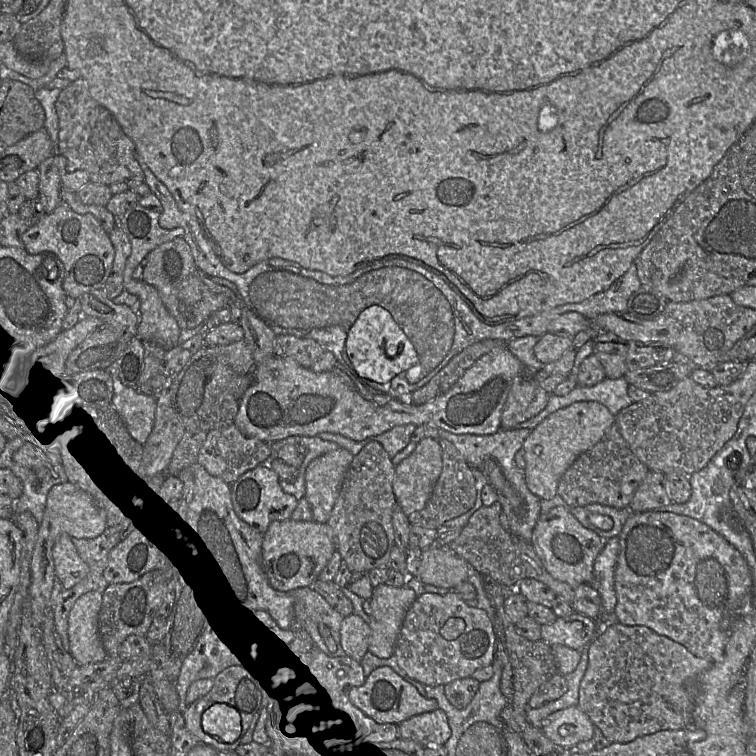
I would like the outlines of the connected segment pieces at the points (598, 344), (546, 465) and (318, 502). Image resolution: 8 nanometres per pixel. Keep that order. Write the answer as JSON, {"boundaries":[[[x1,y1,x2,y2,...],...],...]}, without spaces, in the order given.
{"boundaries":[[[598,332,594,337,593,354,604,367,606,378,618,379,627,373,628,344,611,332]],[[597,401,575,402,544,419,531,431,522,446,529,491,540,499,552,499,566,470,582,453,596,445,615,422,615,416]],[[339,447,314,458,307,466,304,497,310,504,312,520,328,521,353,457,348,450]]]}

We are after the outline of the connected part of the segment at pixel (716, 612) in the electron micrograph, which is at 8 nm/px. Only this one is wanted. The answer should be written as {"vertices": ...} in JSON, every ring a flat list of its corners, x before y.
{"vertices":[[645,511,631,514,621,529,619,540,620,551,614,574,614,587,617,598,614,619,627,626,645,626,658,635,668,637,674,642,681,644,696,657,711,662,721,661,724,656,728,633,732,623,740,615,747,612,751,604,754,604,755,601,751,570,743,555,726,539,707,525,688,516,672,512]]}

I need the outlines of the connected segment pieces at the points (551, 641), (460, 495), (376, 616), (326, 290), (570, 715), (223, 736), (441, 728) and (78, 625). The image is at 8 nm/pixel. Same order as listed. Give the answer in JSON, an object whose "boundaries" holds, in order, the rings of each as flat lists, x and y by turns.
{"boundaries":[[[573,612,566,617,557,617,551,624,541,625,541,639,550,646,564,645,580,650,598,633,598,623,587,616]],[[439,438,438,442,442,451,441,473,425,507,407,517,411,525,436,530,447,520,457,518,469,511,476,500,476,482,471,467,451,442,442,438]],[[380,584,373,588,368,651,379,658,394,654,405,615,416,598,414,590,405,586]],[[136,154,135,159,143,171,144,182,161,203,159,226,166,230,174,228,184,230,183,238,189,245,199,270,209,276,220,277,233,283,246,306,276,335,312,338,325,351,333,353,340,365,344,363,346,366,349,365,350,372,355,377,358,375,378,384,391,382,388,394,392,397,411,394,423,387,454,356,476,342,485,339,508,342,524,336,541,337,548,332,548,326,554,319,567,312,580,313,589,320,601,314,626,313,629,298,642,286,637,267,633,262,628,271,608,289,582,302,561,305,511,322,489,325,481,321,471,307,444,280,424,267,403,258,387,258,373,262,345,276,331,276,325,272,306,269,293,261,281,258,264,260,244,273,234,273,222,264,203,236,198,222,178,208,167,187,155,177,142,157]],[[578,706,556,711,544,720,543,733,556,745,572,749,582,741,590,740,595,725]],[[214,703,202,715,206,733,225,743,232,743,244,735,242,711,232,703]],[[441,709,418,714,397,725,397,738,412,740,424,748,442,746,451,730]],[[90,591,81,595,70,611,69,652,77,665,100,662,108,657,98,628,101,605,102,593]]]}

